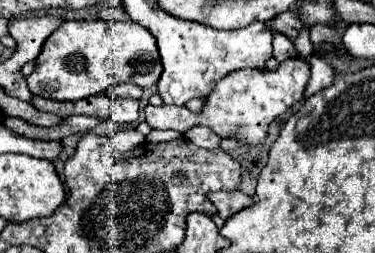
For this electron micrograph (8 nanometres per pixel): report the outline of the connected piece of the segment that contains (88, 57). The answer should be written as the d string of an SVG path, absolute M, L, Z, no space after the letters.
M69 20L43 44L27 84L35 96L67 102L101 94L107 88L125 82L141 88L153 86L159 82L161 70L157 42L143 26L131 20Z

